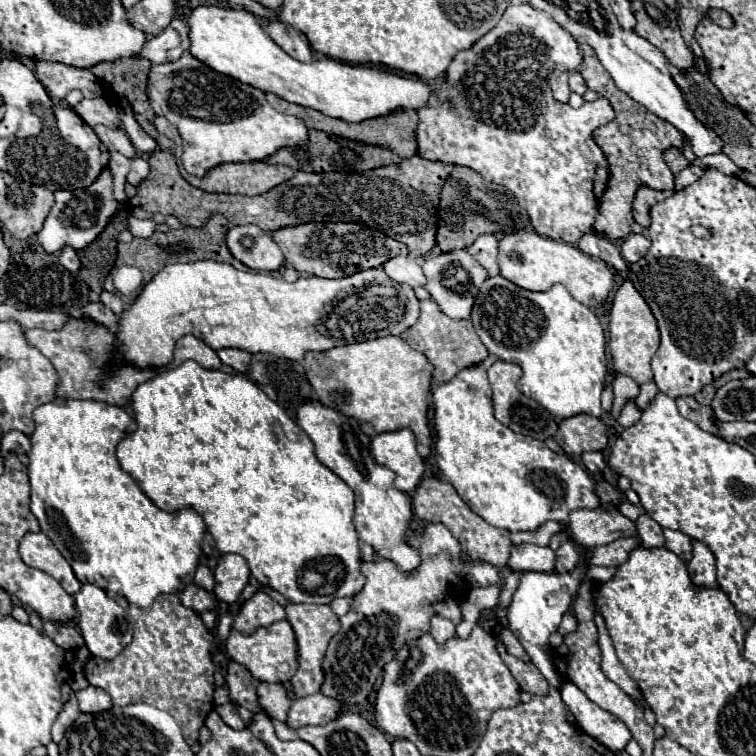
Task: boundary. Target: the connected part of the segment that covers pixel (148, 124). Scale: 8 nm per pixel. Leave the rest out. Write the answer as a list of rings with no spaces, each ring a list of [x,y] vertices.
[[[115,59],[109,63],[95,65],[91,73],[111,87],[109,91],[111,99],[127,97],[135,107],[135,119],[139,121],[139,125],[159,143],[161,149],[169,151],[175,147],[175,143],[171,143],[169,147],[169,139],[161,135],[153,125],[155,111],[151,109],[151,103],[147,97],[149,69],[151,69],[151,63],[147,59]]]

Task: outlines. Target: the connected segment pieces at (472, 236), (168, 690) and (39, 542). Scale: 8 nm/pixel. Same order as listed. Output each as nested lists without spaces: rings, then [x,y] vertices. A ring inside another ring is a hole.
[[[455,166],[441,190],[438,210],[437,247],[433,253],[449,253],[467,249],[483,233],[521,231],[529,227],[525,209],[519,207],[515,195],[503,185],[485,181],[469,167]]]
[[[159,595],[151,607],[131,607],[131,617],[135,619],[135,635],[133,643],[123,649],[121,655],[115,659],[95,659],[91,657],[85,665],[85,677],[93,687],[105,689],[113,703],[119,707],[131,705],[131,703],[151,703],[153,707],[159,707],[175,717],[175,721],[183,729],[183,737],[189,745],[193,745],[199,737],[199,729],[205,723],[205,717],[213,711],[213,633],[203,625],[201,617],[193,611],[181,605],[181,599],[177,595]]]
[[[27,533],[21,539],[19,555],[29,567],[41,569],[47,575],[51,575],[53,579],[57,579],[69,595],[75,595],[81,589],[81,583],[75,577],[71,565],[63,559],[63,555],[55,549],[55,545],[51,543],[51,539],[47,535]]]

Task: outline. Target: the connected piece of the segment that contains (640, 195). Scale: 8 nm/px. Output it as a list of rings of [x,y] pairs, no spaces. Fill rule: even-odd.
[[[639,187],[637,195],[635,195],[635,201],[633,201],[633,217],[635,221],[641,225],[641,227],[649,227],[649,209],[671,197],[673,191],[655,191],[655,189],[649,189],[649,187]]]

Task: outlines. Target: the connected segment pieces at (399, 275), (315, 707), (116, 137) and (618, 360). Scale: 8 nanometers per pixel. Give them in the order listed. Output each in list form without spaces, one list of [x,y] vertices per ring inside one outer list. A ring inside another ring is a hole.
[[[399,255],[395,259],[389,259],[383,267],[383,271],[397,283],[407,283],[409,287],[423,287],[425,285],[425,275],[421,265],[409,257],[409,255]]]
[[[313,693],[307,697],[293,699],[285,723],[293,729],[305,725],[327,725],[339,715],[339,711],[341,703],[335,703],[335,699],[327,699],[321,693]]]
[[[101,127],[101,129],[95,129],[95,133],[109,151],[119,151],[129,159],[135,155],[135,147],[133,147],[131,139],[127,137],[127,133],[123,129],[119,129],[119,127]]]
[[[625,281],[613,297],[613,307],[611,307],[611,317],[609,317],[609,335],[611,335],[609,349],[611,349],[615,371],[629,375],[639,385],[653,381],[651,357],[655,355],[659,347],[659,329],[657,329],[657,321],[649,305],[641,297],[641,293],[633,287],[631,281]]]

